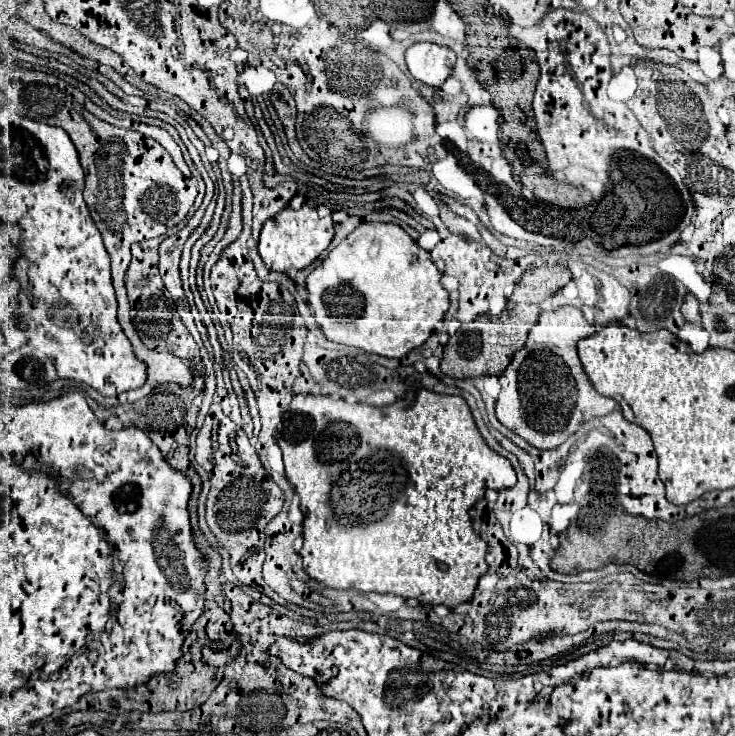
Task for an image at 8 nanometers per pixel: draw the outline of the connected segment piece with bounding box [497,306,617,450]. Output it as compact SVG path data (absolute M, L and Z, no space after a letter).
M561 306L553 312L541 312L525 346L515 352L511 364L499 378L499 422L525 438L531 446L551 450L563 444L573 430L581 426L581 422L613 412L617 402L595 392L577 356L577 342L591 336L595 330L597 326L589 324L575 306Z

